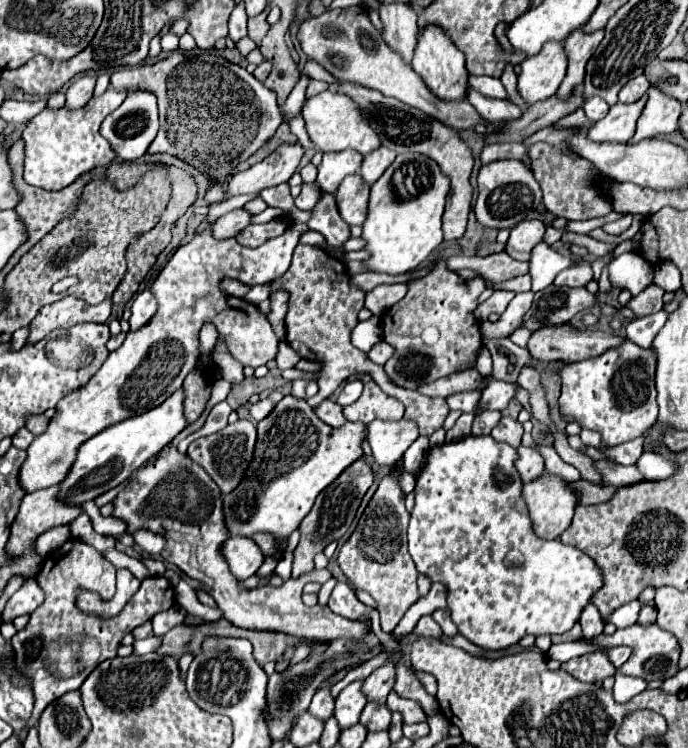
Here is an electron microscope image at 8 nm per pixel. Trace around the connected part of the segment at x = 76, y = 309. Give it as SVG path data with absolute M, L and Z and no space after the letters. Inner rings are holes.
M66 296L50 306L44 306L42 312L38 312L36 320L32 320L30 324L28 342L40 342L46 334L50 334L56 328L72 328L80 322L106 322L110 318L110 310L112 298L106 298L104 302L90 306L80 298Z

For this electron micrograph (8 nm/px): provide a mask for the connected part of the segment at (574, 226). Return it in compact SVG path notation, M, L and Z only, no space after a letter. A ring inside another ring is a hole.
M612 211L608 214L608 216L604 216L602 218L594 218L583 221L569 221L566 229L567 231L578 234L588 234L592 230L602 227L606 222L612 222L622 216L624 216L624 214Z

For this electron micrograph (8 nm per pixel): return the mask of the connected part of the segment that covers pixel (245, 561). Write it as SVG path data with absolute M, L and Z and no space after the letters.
M234 536L224 544L222 552L224 552L224 558L226 558L232 574L238 580L246 580L252 574L256 574L258 568L262 566L262 562L264 562L262 550L250 538Z

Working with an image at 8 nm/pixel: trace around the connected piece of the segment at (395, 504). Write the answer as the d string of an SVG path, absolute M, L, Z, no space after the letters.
M396 472L382 478L374 498L370 500L366 512L358 520L354 534L344 542L338 552L338 564L346 574L350 586L366 590L378 604L380 624L386 634L390 634L406 610L430 590L430 580L420 574L406 550L406 526L410 514L404 508L404 494L398 486Z

